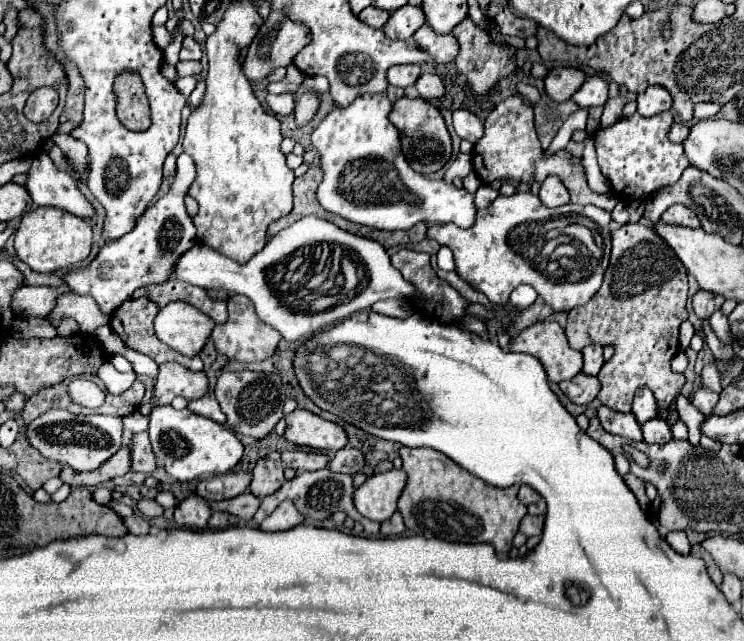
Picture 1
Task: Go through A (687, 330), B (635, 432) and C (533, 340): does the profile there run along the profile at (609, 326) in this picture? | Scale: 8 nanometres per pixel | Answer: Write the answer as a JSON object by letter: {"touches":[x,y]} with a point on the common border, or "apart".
{"A":{"touches":[678,332]},"B":{"touches":[615,409]},"C":{"touches":[568,341]}}

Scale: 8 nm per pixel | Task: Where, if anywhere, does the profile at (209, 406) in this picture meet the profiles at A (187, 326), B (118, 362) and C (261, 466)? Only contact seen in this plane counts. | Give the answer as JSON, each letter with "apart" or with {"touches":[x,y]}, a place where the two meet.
{"A":"apart","B":"apart","C":"apart"}

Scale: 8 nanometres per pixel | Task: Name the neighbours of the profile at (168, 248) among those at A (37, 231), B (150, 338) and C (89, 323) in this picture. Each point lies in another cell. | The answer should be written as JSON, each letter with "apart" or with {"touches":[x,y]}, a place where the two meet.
{"A":{"touches":[71,268]},"B":{"touches":[120,303]},"C":{"touches":[93,299]}}

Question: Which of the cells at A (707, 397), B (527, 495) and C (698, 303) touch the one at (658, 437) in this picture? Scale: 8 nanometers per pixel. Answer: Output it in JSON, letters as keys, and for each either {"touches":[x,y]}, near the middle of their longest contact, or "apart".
{"A":"apart","B":"apart","C":"apart"}

